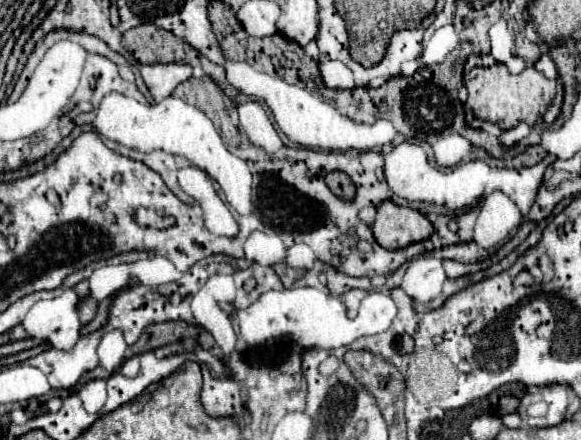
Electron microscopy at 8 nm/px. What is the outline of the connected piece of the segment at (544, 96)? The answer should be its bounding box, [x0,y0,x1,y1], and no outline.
[464,63,556,129]

